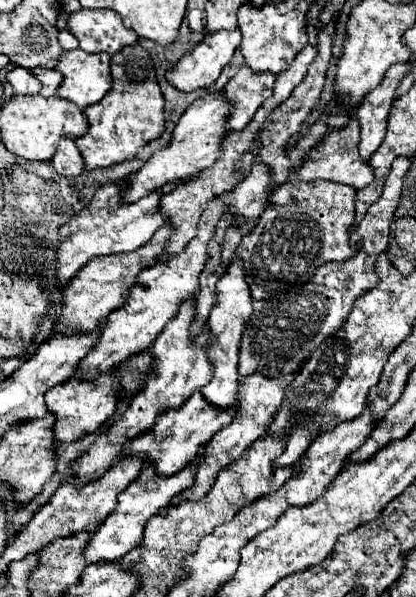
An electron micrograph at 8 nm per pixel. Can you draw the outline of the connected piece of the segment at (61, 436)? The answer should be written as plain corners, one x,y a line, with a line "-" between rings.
109,371
101,373
101,379
95,379
95,381
79,381
71,377
69,381
45,393
47,409
55,417
53,435
59,443
71,443
87,433
95,433
115,413
119,395
117,395
117,383
111,379
113,377
109,375

